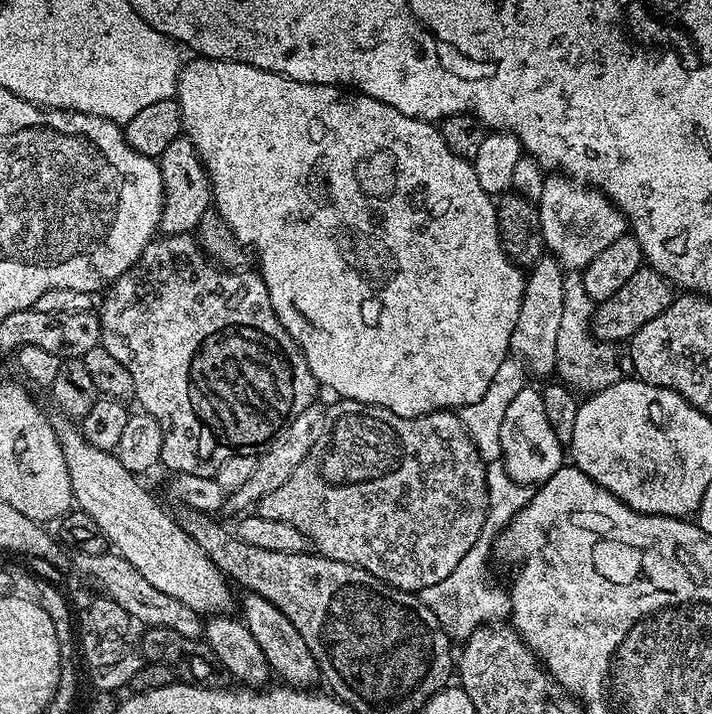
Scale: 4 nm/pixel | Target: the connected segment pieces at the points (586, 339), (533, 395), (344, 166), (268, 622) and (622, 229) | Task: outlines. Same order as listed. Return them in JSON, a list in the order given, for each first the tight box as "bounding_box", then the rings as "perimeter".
[{"bounding_box":[556,275,622,394],"perimeter":[[[565,275],[562,290],[562,318],[558,329],[556,372],[567,387],[580,394],[606,390],[606,386],[610,386],[622,376],[617,364],[617,345],[607,340],[600,340],[592,332],[593,311],[594,301],[590,298],[590,294],[586,294],[583,275]]]},{"bounding_box":[501,386,566,486],"perimeter":[[[532,386],[524,387],[515,394],[506,409],[506,416],[502,419],[501,454],[505,470],[516,483],[525,486],[539,486],[544,484],[560,468],[566,464],[566,448],[561,444],[558,434],[546,419],[546,410],[542,407],[542,398],[537,389]]]},{"bounding_box":[174,56,525,418],"perimeter":[[[205,56],[192,58],[192,61],[185,63],[180,69],[180,77],[176,83],[176,95],[174,97],[180,104],[182,112],[183,135],[196,147],[196,152],[200,156],[200,161],[204,163],[204,169],[208,171],[208,177],[212,183],[212,198],[215,211],[220,213],[220,217],[228,224],[228,228],[234,234],[234,238],[239,244],[254,253],[258,261],[258,271],[266,282],[266,290],[270,294],[270,306],[274,306],[274,314],[278,314],[278,322],[286,326],[290,338],[302,350],[310,370],[314,374],[317,385],[329,388],[332,392],[337,392],[337,397],[346,400],[357,400],[363,404],[373,404],[379,408],[390,410],[399,416],[414,418],[415,416],[425,416],[428,412],[443,412],[445,410],[459,410],[464,405],[476,403],[493,381],[494,374],[498,371],[498,366],[510,356],[510,338],[514,334],[514,322],[518,322],[518,310],[522,306],[522,294],[524,293],[525,273],[521,271],[504,252],[504,247],[500,245],[500,235],[498,234],[498,218],[496,217],[496,200],[478,183],[478,174],[474,174],[472,162],[464,160],[442,138],[439,127],[435,123],[418,118],[410,118],[394,106],[386,106],[386,102],[378,102],[369,96],[362,96],[352,90],[345,90],[335,84],[307,84],[286,78],[277,72],[262,70],[258,66],[250,66],[242,62],[233,60],[211,60]]]},{"bounding_box":[242,592,322,689],"perimeter":[[[249,592],[243,598],[245,599],[244,613],[242,613],[244,625],[248,627],[250,634],[254,634],[254,642],[258,642],[262,654],[266,654],[266,662],[272,667],[273,673],[277,677],[280,675],[284,679],[281,681],[287,687],[315,689],[322,680],[320,667],[314,654],[310,654],[310,646],[306,646],[302,634],[298,634],[294,622],[290,622],[290,618],[286,618],[286,614],[282,614],[282,610],[274,606],[274,602],[266,602],[266,598],[258,594]]]},{"bounding_box":[538,174,629,270],"perimeter":[[[563,174],[545,175],[538,207],[545,249],[566,270],[583,270],[614,242],[614,238],[622,238],[629,231],[628,219],[600,189]]]}]

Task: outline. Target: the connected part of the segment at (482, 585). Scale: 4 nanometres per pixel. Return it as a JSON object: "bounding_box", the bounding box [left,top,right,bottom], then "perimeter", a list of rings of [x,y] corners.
{"bounding_box":[418,544,512,642],"perimeter":[[[475,544],[454,566],[456,576],[450,573],[452,580],[442,578],[442,582],[434,582],[434,586],[426,586],[418,594],[423,604],[434,613],[438,622],[443,626],[444,633],[453,642],[469,640],[474,630],[491,625],[509,615],[512,610],[512,602],[507,591],[504,592],[496,584],[484,580],[484,563],[490,560],[490,554],[485,552],[484,544]]]}

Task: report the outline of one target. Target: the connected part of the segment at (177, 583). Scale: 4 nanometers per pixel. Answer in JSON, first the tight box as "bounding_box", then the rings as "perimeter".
{"bounding_box":[55,423,233,613],"perimeter":[[[64,423],[68,424],[55,425],[56,438],[62,448],[62,458],[66,458],[66,470],[70,470],[70,486],[75,507],[81,512],[90,514],[90,518],[98,522],[98,530],[102,530],[109,545],[118,555],[126,558],[126,562],[130,562],[130,566],[134,566],[134,570],[138,570],[138,574],[142,574],[142,578],[146,578],[150,586],[162,590],[162,594],[170,594],[170,598],[178,598],[178,602],[190,606],[190,610],[195,612],[231,613],[233,585],[229,577],[225,576],[222,570],[218,570],[218,566],[210,562],[206,550],[202,550],[202,546],[198,546],[198,542],[194,542],[194,538],[190,538],[186,530],[182,530],[179,519],[173,513],[171,516],[166,509],[160,508],[159,502],[136,481],[139,479],[133,472],[126,470],[126,466],[118,462],[115,454],[90,446],[83,431],[77,425],[76,428],[72,425],[75,423]]]}

